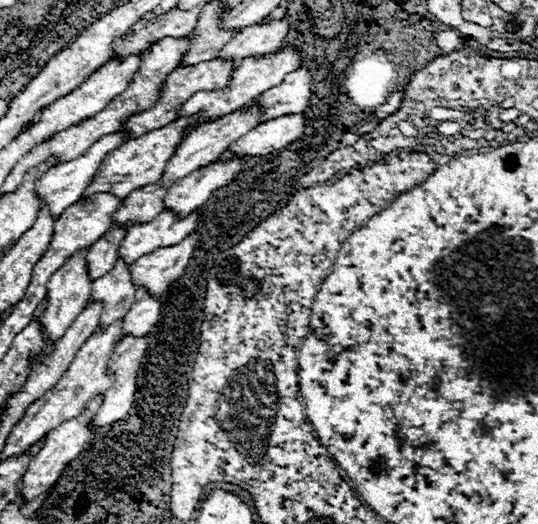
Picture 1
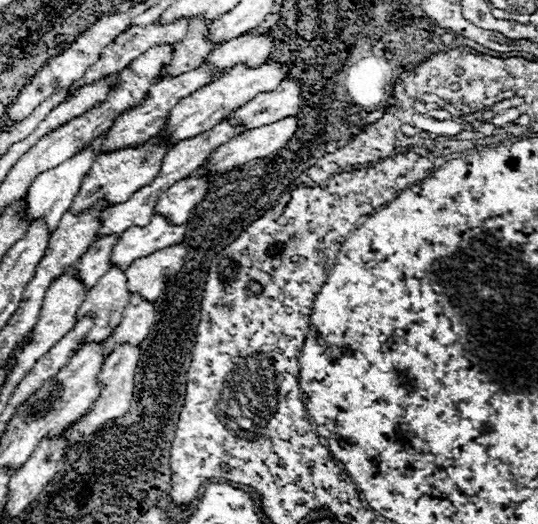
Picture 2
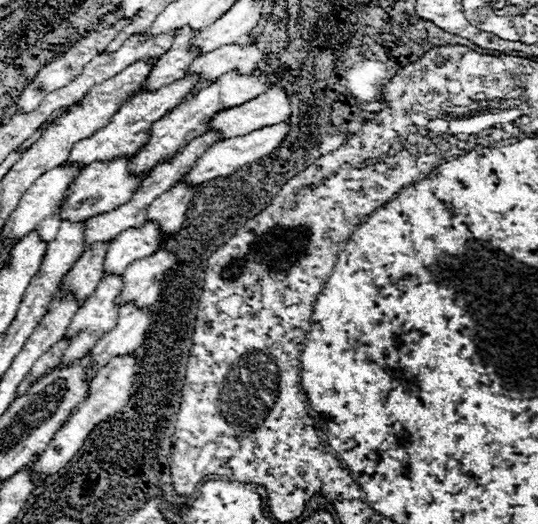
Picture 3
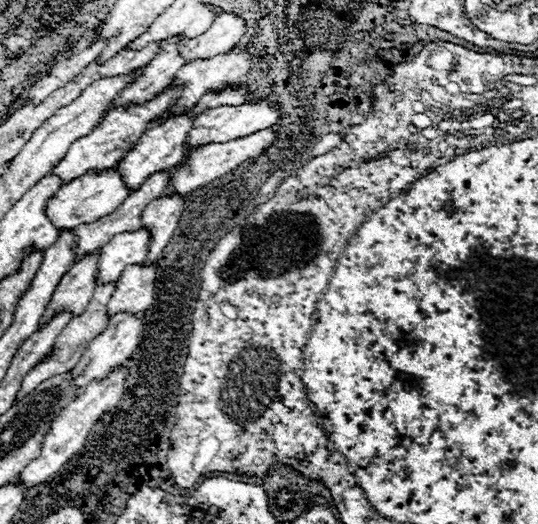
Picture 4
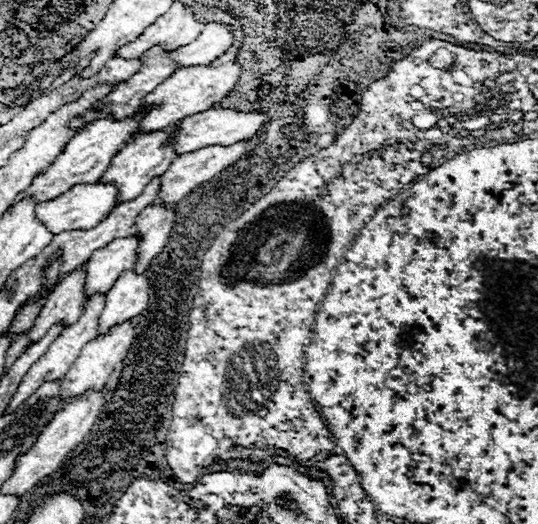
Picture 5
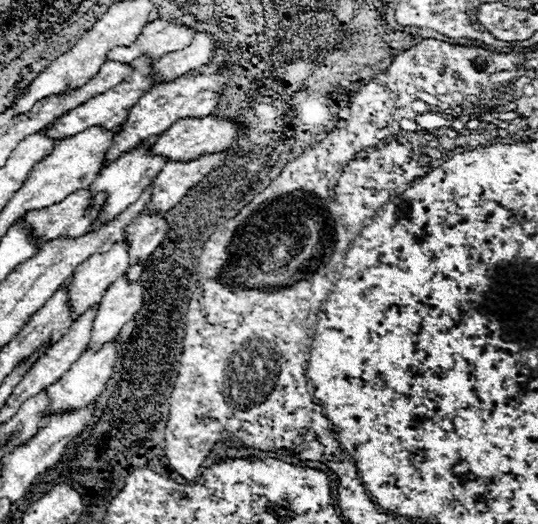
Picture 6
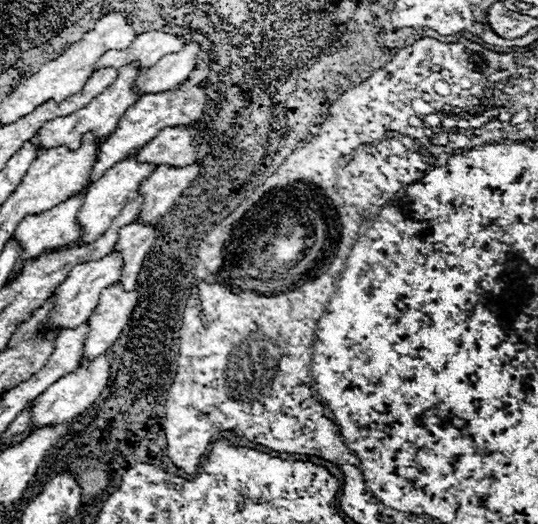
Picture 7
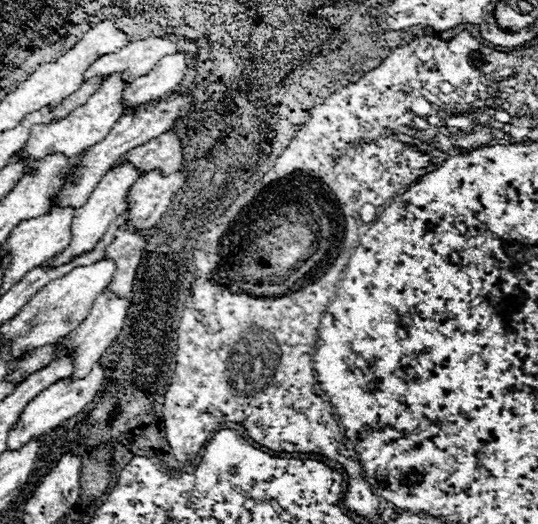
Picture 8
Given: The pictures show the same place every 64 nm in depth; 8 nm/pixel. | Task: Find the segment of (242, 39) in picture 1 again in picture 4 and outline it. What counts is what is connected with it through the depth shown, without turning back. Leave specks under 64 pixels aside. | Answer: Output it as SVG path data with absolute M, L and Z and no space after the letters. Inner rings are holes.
M228 50L228 52L222 52L222 54L216 54L212 58L206 58L206 60L192 60L186 64L186 68L182 68L182 72L178 72L178 76L172 80L170 86L176 86L180 82L186 84L184 88L184 94L182 98L178 98L176 104L172 104L168 108L166 114L180 114L184 110L190 110L198 100L200 96L206 92L206 90L218 90L218 88L224 88L226 84L238 84L238 82L244 82L246 74L250 72L250 54L248 52L242 52L242 50Z

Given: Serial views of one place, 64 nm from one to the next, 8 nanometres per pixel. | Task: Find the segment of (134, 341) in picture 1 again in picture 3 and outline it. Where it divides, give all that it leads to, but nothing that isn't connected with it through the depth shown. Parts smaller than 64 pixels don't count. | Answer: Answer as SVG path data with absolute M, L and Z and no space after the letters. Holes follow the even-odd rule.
M124 354L124 356L116 356L116 358L110 360L104 368L98 370L98 374L92 378L92 390L90 390L88 400L86 400L82 406L78 406L78 410L74 412L70 424L64 424L64 426L58 430L58 436L48 444L48 448L44 450L44 454L40 456L40 460L38 460L38 464L36 464L36 470L38 470L38 472L42 472L44 476L50 476L50 474L58 472L58 470L76 454L76 450L84 444L84 440L88 438L88 434L90 434L102 420L106 420L108 416L114 416L114 414L124 412L126 402L130 400L134 364L136 364L134 354Z

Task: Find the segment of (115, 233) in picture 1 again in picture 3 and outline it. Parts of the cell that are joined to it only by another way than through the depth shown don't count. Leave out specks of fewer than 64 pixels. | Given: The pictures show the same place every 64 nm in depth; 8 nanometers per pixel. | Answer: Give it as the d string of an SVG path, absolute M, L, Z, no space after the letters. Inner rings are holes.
M110 242L88 246L86 252L80 256L78 264L74 264L74 268L62 280L64 290L72 290L80 304L84 304L84 300L90 296L90 292L94 292L94 288L104 276L104 260L108 246Z

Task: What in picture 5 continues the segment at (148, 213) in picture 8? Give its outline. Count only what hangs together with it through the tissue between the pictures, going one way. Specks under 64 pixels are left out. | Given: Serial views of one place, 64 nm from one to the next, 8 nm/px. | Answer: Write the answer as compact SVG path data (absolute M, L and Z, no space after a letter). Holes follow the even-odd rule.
M252 136L248 140L240 140L240 142L230 144L230 146L206 146L206 148L200 148L196 152L188 152L188 154L178 156L178 160L174 160L174 164L170 164L170 168L162 174L162 192L158 192L158 200L166 202L166 204L180 202L190 190L194 190L202 182L212 180L216 174L220 174L222 170L226 170L228 166L238 162L242 156L246 156L258 144L260 144L260 138Z

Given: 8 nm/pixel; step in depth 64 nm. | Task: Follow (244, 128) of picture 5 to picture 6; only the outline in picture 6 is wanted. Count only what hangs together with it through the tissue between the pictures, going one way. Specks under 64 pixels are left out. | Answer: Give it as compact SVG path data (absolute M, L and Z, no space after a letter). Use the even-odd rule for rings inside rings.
M204 116L204 118L186 118L186 120L178 120L178 124L172 124L166 132L162 132L162 136L158 136L158 140L152 146L154 154L164 154L170 160L190 160L190 158L198 158L204 152L214 152L214 150L226 150L234 144L234 140L240 138L242 134L242 126L238 122L232 122L228 118L218 118L218 116Z

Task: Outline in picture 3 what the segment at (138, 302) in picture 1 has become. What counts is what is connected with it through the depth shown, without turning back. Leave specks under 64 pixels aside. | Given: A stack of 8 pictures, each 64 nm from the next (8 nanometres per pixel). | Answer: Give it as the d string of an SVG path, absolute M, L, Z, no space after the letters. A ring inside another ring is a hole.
M134 302L124 304L118 314L118 324L92 348L96 366L90 368L88 374L94 376L98 368L102 368L108 360L112 360L118 354L134 352L144 342L148 328L150 314L144 308L138 308Z

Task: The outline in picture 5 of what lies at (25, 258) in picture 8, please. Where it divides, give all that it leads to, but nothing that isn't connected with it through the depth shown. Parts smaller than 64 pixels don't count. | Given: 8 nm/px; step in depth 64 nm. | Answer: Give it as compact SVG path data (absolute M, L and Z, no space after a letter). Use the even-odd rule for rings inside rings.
M92 182L92 184L76 184L68 192L60 194L54 200L42 202L36 208L36 216L50 228L50 232L60 234L64 230L78 230L78 228L94 228L98 222L102 222L112 208L118 204L118 188L114 182L102 184L102 182Z

